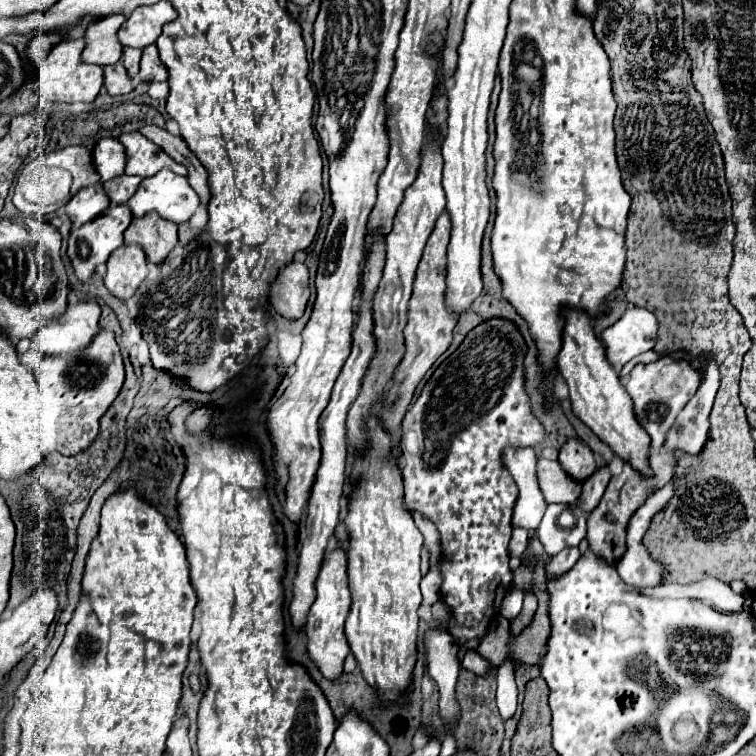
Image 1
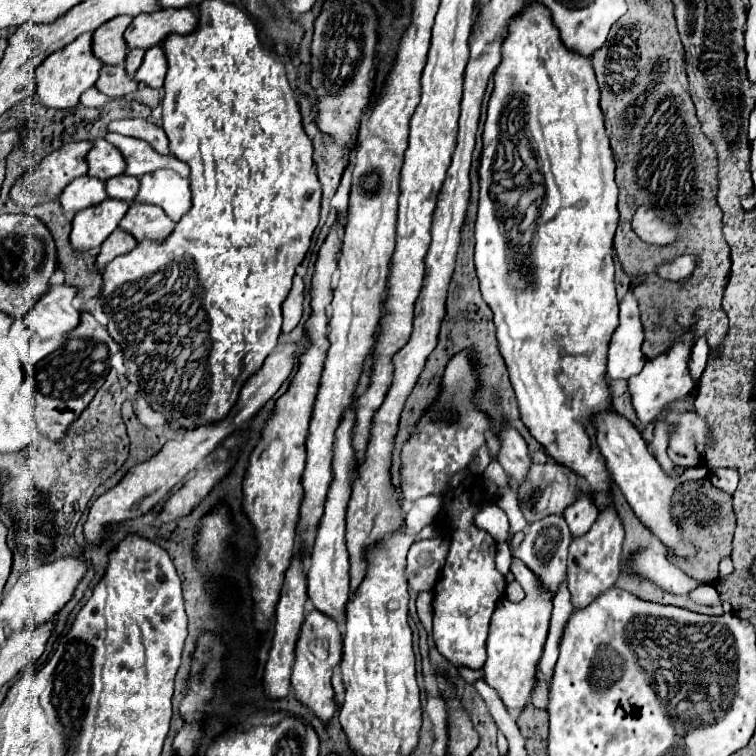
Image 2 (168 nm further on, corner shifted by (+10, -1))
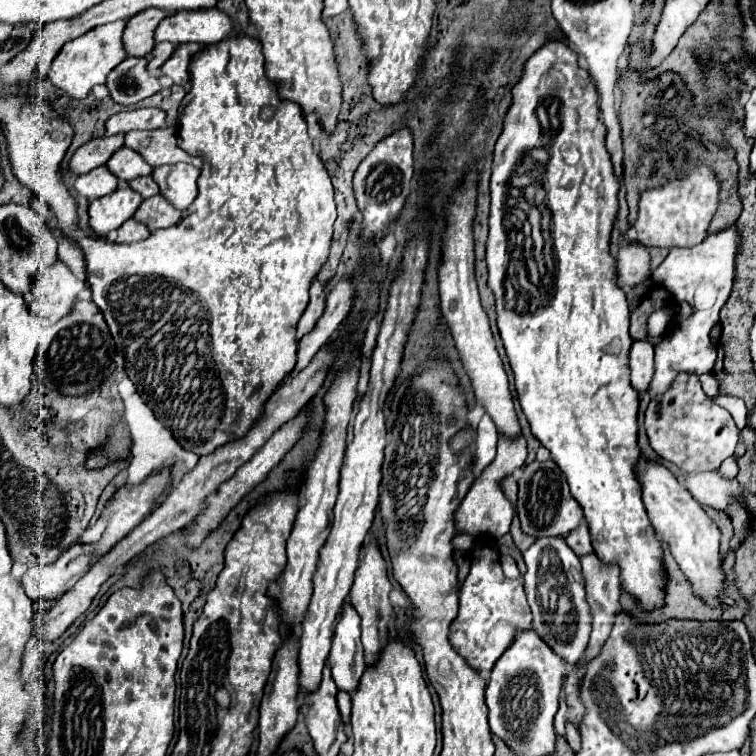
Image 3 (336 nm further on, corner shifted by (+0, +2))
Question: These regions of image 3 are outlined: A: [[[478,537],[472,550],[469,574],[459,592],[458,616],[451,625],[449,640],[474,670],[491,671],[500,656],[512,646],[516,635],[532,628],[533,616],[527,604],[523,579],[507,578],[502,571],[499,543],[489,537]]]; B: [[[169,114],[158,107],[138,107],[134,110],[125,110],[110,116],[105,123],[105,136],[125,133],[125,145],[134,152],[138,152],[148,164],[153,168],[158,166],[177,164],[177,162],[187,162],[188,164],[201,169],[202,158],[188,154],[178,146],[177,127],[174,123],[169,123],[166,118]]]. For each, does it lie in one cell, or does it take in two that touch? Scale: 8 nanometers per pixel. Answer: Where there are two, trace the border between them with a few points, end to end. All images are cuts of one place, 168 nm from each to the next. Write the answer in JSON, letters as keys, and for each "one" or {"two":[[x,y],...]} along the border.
{"A":"one","B":{"two":[[169,123],[164,127],[131,129],[125,133]]}}

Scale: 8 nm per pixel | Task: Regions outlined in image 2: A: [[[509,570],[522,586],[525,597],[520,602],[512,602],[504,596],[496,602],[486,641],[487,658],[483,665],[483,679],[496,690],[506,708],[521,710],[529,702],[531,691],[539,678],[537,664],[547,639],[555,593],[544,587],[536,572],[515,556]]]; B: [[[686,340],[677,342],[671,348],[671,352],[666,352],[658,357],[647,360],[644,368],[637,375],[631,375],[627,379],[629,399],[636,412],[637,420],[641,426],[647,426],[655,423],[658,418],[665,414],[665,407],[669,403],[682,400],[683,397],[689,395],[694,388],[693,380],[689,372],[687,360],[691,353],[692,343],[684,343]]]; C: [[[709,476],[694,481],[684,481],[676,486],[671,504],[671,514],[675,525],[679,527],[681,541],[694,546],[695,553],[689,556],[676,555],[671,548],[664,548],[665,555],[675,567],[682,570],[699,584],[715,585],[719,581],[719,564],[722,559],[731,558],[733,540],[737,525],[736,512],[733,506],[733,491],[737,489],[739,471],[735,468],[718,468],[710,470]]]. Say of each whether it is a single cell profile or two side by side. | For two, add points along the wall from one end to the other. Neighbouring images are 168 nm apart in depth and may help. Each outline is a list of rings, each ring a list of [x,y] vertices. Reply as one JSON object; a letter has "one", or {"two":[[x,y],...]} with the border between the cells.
{"A":"one","B":"one","C":{"two":[[709,476],[717,486],[732,494]]}}

